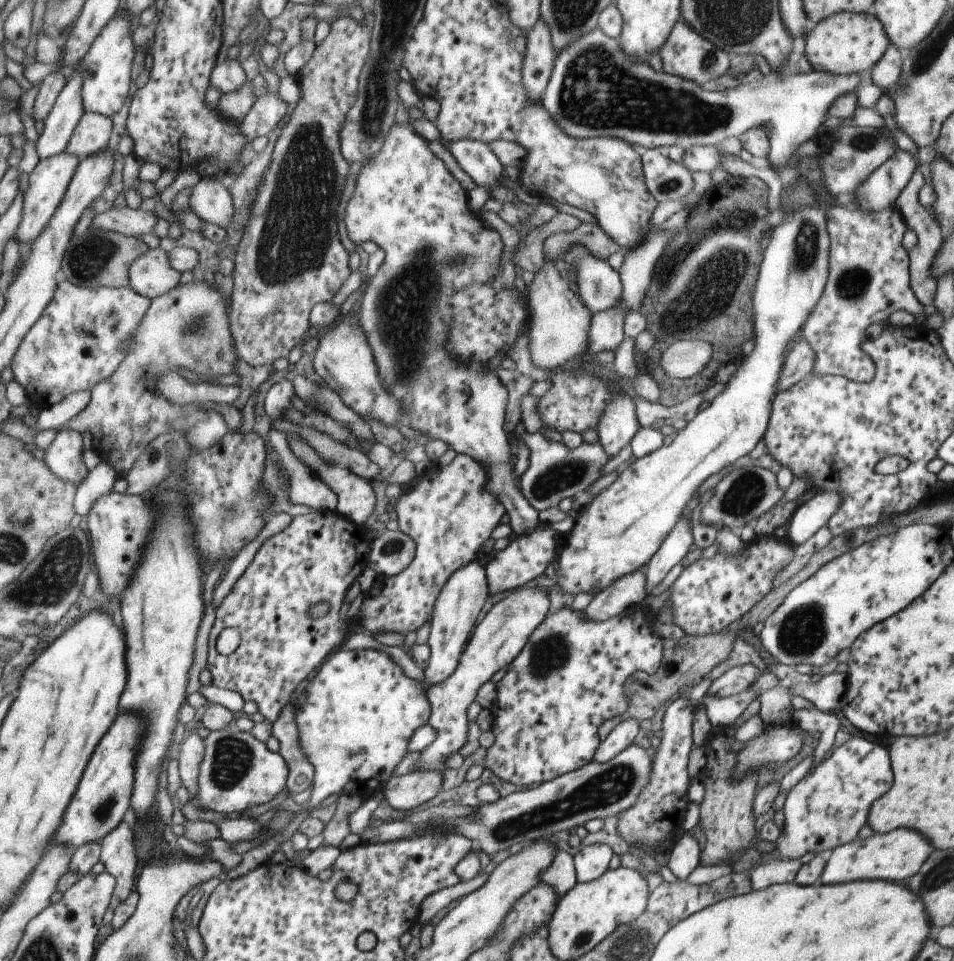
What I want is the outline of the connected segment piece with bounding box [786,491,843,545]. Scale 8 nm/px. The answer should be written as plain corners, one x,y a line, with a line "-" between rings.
824,491
800,505
791,516
786,527
794,543
804,544
839,511
843,501
840,491

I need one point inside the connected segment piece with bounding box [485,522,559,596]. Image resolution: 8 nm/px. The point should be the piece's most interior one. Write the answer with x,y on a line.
527,556

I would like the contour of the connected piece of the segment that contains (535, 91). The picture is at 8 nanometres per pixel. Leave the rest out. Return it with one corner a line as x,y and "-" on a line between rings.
542,16
536,24
526,30
526,54
522,69
525,89
531,101
541,102
544,89
555,64
555,48
551,41
550,27

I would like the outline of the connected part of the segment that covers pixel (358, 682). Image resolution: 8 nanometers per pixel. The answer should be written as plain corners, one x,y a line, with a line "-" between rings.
341,647
333,651
310,680
305,688
305,701
295,710
299,743
314,771
312,795
302,817
331,794
361,795
364,798
384,788
394,768
408,754
412,734
420,726
429,724
430,715
431,704
423,684
406,676
387,652
376,649
353,651

